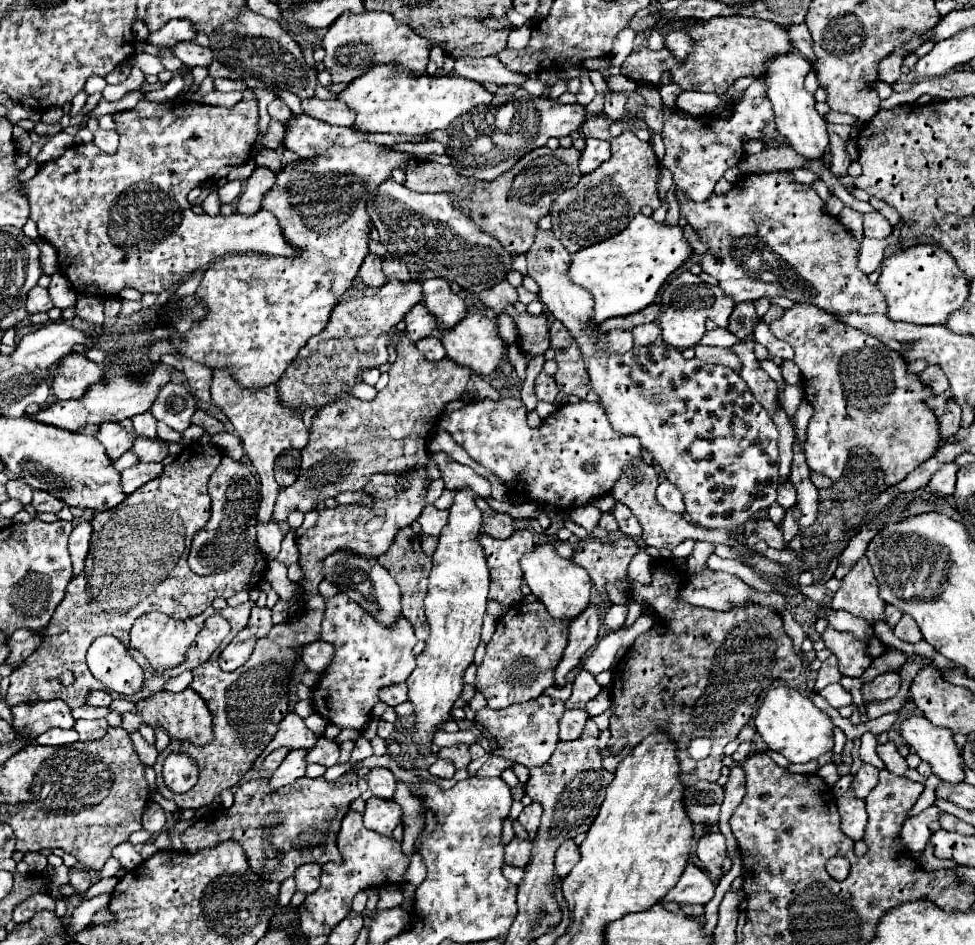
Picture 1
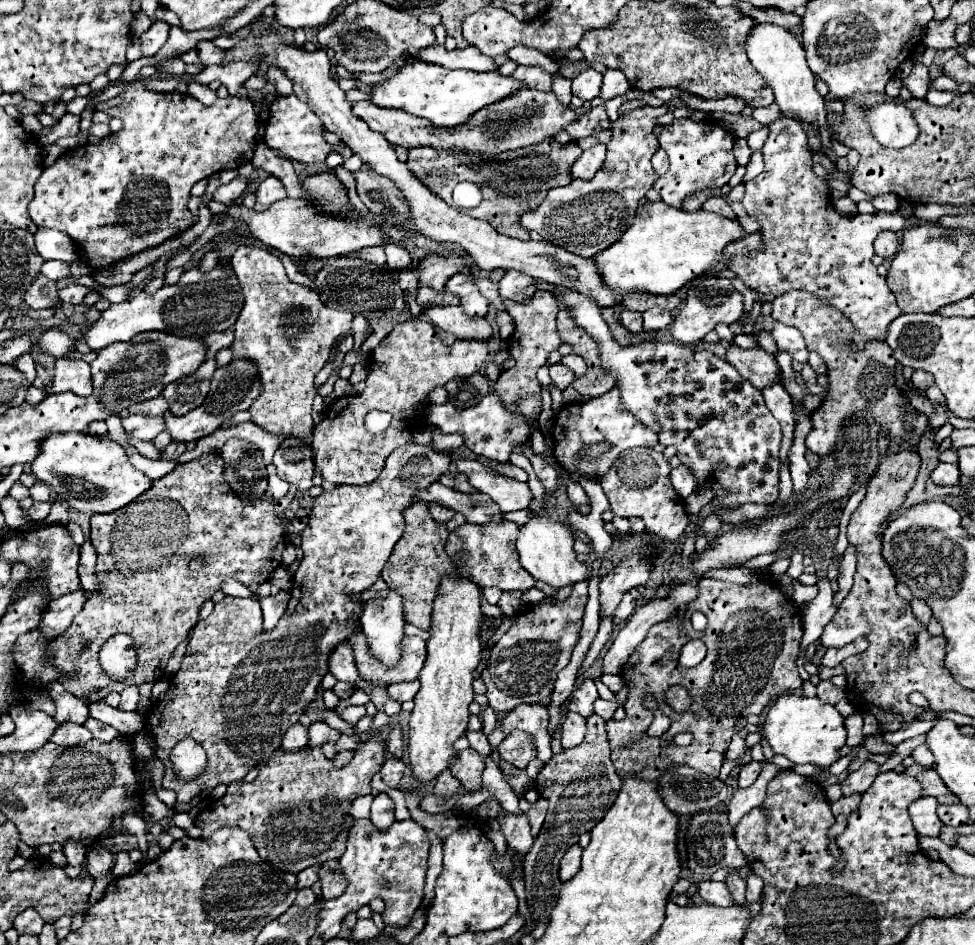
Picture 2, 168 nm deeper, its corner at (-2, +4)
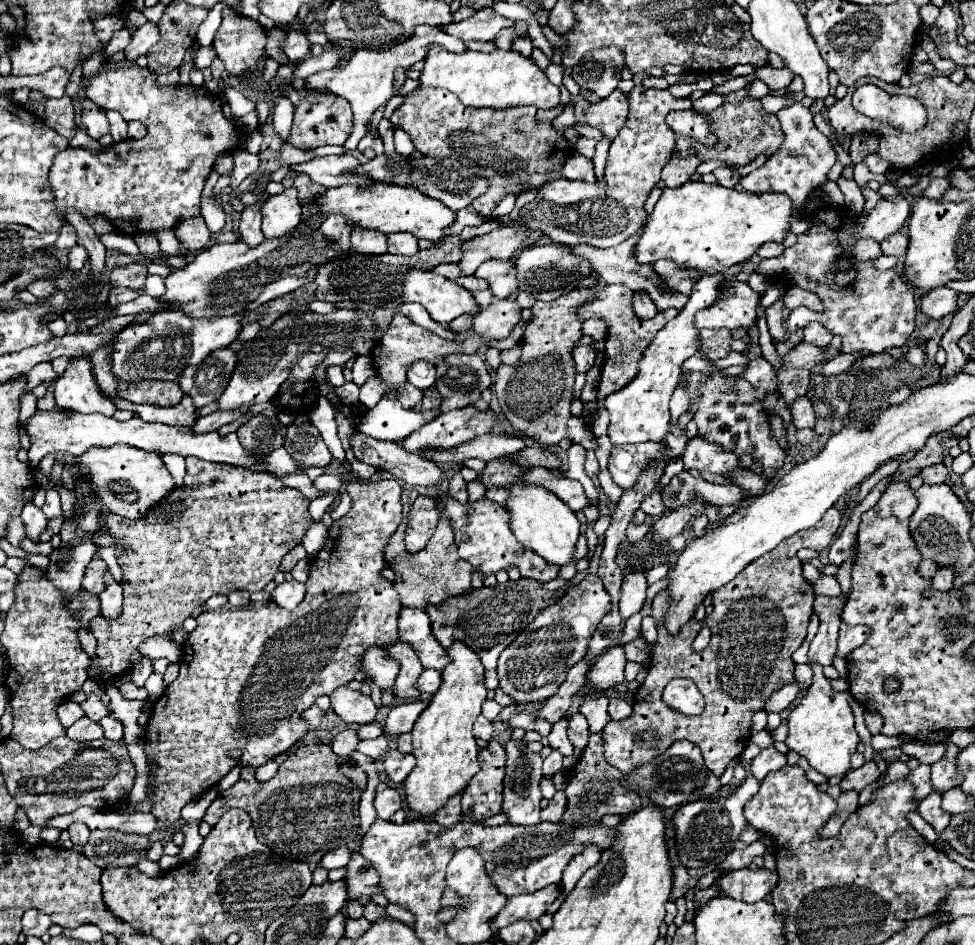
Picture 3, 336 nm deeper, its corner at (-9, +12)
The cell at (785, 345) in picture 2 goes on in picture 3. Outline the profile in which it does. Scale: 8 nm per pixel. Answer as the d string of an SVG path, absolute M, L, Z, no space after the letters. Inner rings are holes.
M809 322L805 326L805 342L817 344L817 346L827 346L833 340L833 334L827 332L827 328L819 322Z

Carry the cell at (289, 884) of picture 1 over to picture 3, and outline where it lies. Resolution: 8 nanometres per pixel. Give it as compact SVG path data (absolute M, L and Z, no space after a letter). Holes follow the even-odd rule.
M341 846L341 848L337 848L337 850L327 852L319 864L321 864L323 868L327 868L327 870L333 870L333 868L345 868L347 862L349 862L349 858L351 858L349 846Z

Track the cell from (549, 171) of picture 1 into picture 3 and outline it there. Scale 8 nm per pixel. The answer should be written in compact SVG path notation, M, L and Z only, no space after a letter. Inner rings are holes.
M419 88L405 96L403 106L393 112L391 122L411 136L421 154L471 164L477 174L483 168L491 168L495 174L487 178L491 184L487 194L473 202L473 210L489 218L497 202L507 194L519 194L519 186L525 184L535 172L551 172L551 178L561 176L561 166L571 146L549 122L536 121L537 110L535 106L505 110L467 108L459 104L459 98L445 88Z

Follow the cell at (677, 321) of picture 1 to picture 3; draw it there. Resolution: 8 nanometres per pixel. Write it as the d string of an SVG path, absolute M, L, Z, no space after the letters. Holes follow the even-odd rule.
M731 280L725 286L725 298L713 304L711 308L699 310L695 316L697 328L753 328L757 324L757 306L761 294L757 294L747 282Z

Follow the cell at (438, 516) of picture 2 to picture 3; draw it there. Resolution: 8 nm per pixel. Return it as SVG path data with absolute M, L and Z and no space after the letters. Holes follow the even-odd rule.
M457 472L457 474L453 474L453 478L449 480L449 496L453 496L455 500L459 500L461 504L465 504L467 502L467 482L463 480L463 476L461 476L461 472Z

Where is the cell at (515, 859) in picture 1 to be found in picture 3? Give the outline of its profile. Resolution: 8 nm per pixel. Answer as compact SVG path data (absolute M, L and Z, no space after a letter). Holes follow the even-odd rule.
M509 740L505 744L507 750L507 764L505 764L505 790L503 790L503 812L509 816L511 824L521 824L521 826L533 826L539 824L539 812L541 812L541 764L543 758L527 748L525 740Z

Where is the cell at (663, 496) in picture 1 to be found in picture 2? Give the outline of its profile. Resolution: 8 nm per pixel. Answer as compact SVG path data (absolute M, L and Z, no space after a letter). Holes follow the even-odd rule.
M678 466L676 470L672 470L670 482L672 482L672 488L676 490L676 494L680 494L682 498L688 498L692 494L692 486L696 486L692 472L684 466Z

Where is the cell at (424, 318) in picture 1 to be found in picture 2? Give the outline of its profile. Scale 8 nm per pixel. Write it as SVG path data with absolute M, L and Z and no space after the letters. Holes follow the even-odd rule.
M420 286L420 288L418 288L416 302L418 302L418 306L420 306L422 312L424 312L424 308L432 308L432 306L456 306L460 300L458 300L454 294L434 292L434 290L428 288L428 286Z

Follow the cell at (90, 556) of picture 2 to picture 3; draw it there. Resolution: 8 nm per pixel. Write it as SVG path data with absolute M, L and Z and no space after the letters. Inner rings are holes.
M107 580L107 582L109 582L107 590L101 592L101 616L107 620L115 620L123 604L123 588L115 580Z

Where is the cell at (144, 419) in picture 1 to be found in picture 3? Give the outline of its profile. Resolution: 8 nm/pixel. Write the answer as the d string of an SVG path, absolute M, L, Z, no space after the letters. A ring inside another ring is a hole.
M141 380L135 384L117 382L117 396L133 404L153 404L153 406L175 406L183 398L183 390L177 382L163 380Z

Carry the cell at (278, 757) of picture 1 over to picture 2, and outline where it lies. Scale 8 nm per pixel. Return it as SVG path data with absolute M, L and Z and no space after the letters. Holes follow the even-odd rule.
M294 724L282 738L282 750L284 752L298 752L304 748L304 744L308 742L308 730L306 726L300 726L300 724Z

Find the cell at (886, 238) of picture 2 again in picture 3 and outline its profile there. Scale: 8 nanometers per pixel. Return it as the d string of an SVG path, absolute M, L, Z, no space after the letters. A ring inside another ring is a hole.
M895 232L893 236L889 236L887 240L881 242L881 250L885 256L905 256L907 252L907 238L899 232Z

